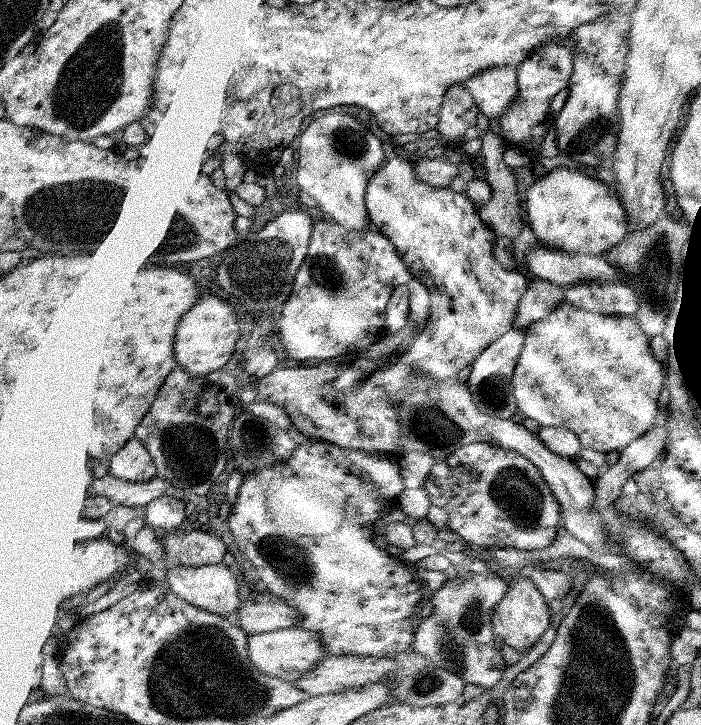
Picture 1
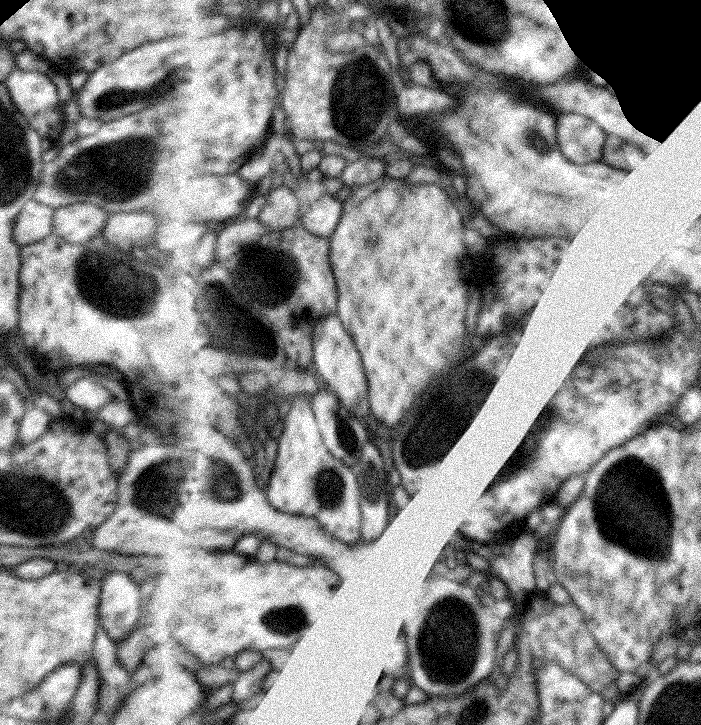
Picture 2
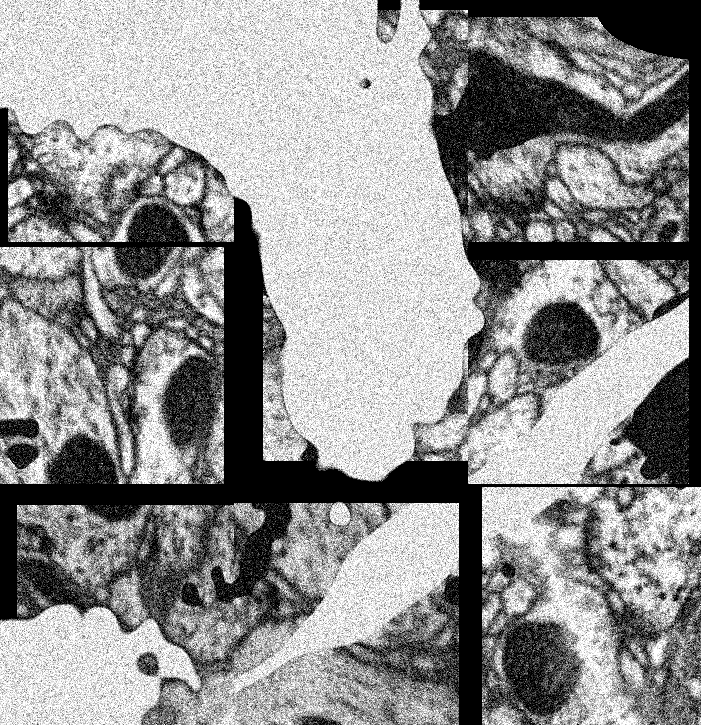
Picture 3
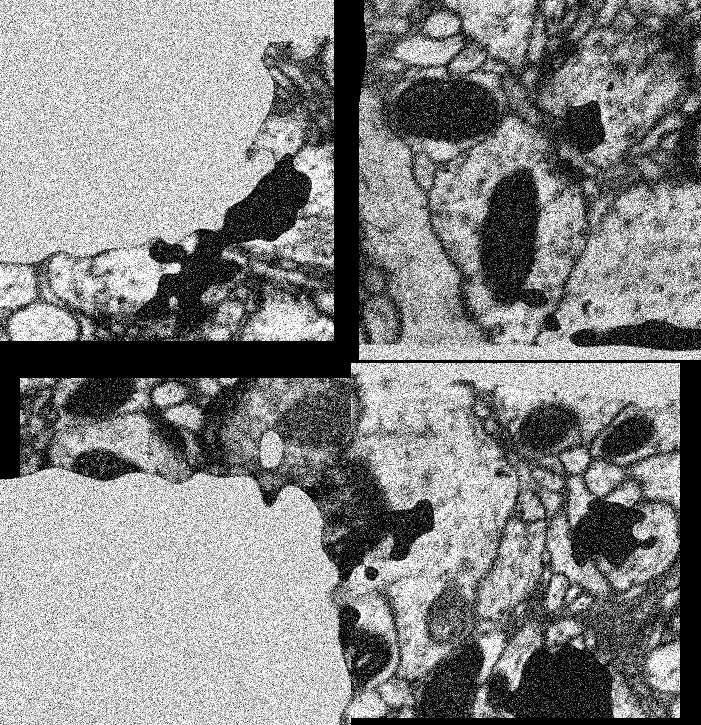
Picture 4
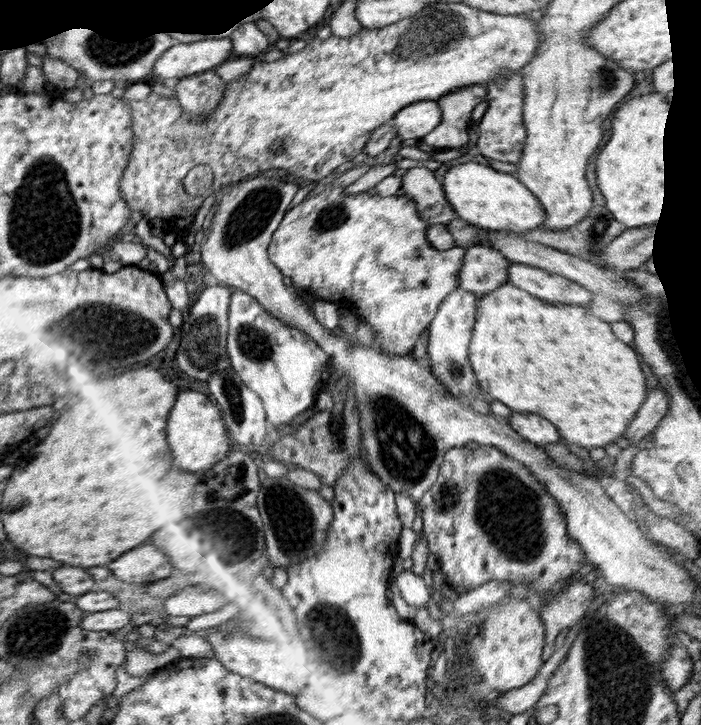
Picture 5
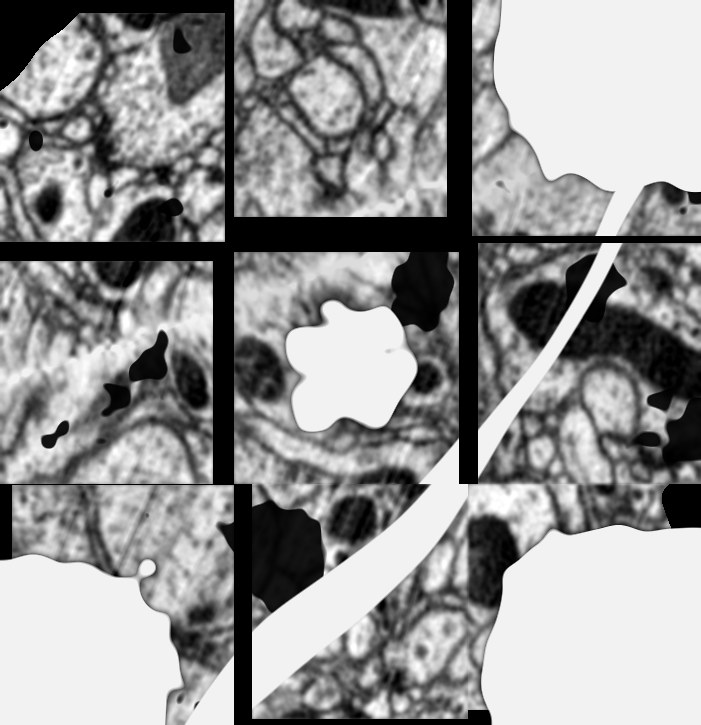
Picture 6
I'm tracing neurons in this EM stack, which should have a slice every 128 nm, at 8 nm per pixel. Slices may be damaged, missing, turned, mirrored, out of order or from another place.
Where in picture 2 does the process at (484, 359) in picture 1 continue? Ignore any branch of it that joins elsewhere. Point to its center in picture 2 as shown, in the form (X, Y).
(118, 614)

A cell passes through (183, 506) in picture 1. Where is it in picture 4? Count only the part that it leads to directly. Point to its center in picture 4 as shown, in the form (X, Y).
(602, 479)

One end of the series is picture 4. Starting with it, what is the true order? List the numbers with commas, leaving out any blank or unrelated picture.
4, 6, 3, 2, 5, 1

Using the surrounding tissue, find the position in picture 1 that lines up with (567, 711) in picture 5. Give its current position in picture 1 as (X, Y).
(549, 687)

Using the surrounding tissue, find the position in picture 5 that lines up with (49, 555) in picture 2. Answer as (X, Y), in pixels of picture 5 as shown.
(508, 430)

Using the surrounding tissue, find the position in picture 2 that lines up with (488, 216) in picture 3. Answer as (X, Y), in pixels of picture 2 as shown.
(136, 434)

